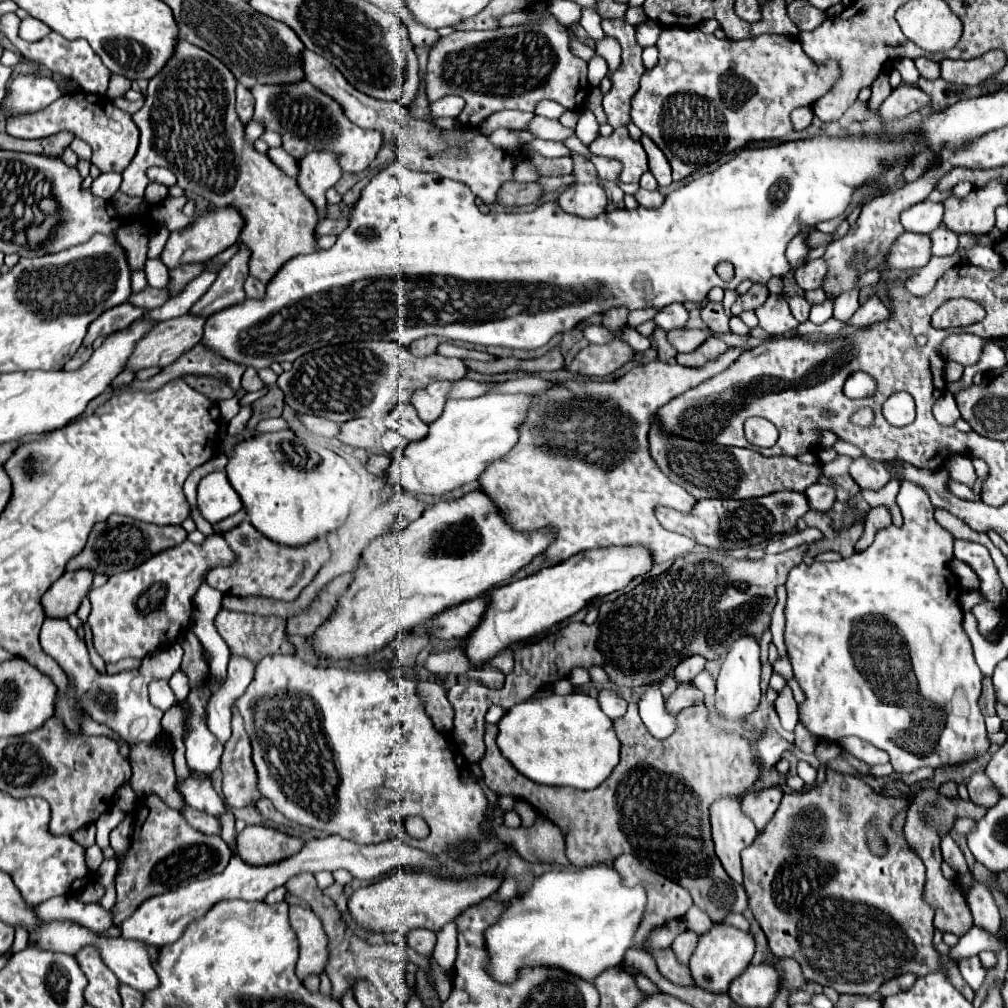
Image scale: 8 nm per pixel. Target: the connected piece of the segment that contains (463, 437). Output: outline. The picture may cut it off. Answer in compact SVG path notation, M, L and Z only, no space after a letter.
M484 394L478 398L450 398L444 406L444 412L440 418L428 424L430 432L426 438L418 442L408 442L404 450L392 454L392 464L388 466L384 478L390 486L400 486L404 492L410 492L414 496L432 496L442 498L444 494L450 494L452 490L460 488L466 482L478 480L478 476L484 472L484 468L502 458L518 440L518 426L526 418L530 400L526 394Z

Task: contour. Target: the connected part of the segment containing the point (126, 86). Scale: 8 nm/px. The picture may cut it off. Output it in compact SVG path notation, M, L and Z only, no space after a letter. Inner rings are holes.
M112 74L110 78L110 86L106 90L106 96L112 100L112 98L122 98L126 92L130 90L130 80L128 78L122 78L118 74Z

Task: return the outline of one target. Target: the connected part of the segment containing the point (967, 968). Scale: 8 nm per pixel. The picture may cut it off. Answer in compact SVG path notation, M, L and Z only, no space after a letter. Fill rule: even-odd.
M976 956L958 960L958 968L960 968L962 978L968 982L968 986L972 986L972 990L978 990L984 984L986 968L982 966L982 962Z

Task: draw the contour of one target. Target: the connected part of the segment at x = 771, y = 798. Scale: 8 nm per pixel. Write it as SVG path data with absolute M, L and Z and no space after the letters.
M772 786L759 792L748 792L741 798L741 809L756 826L758 832L766 828L774 810L778 808L782 798L780 786Z

